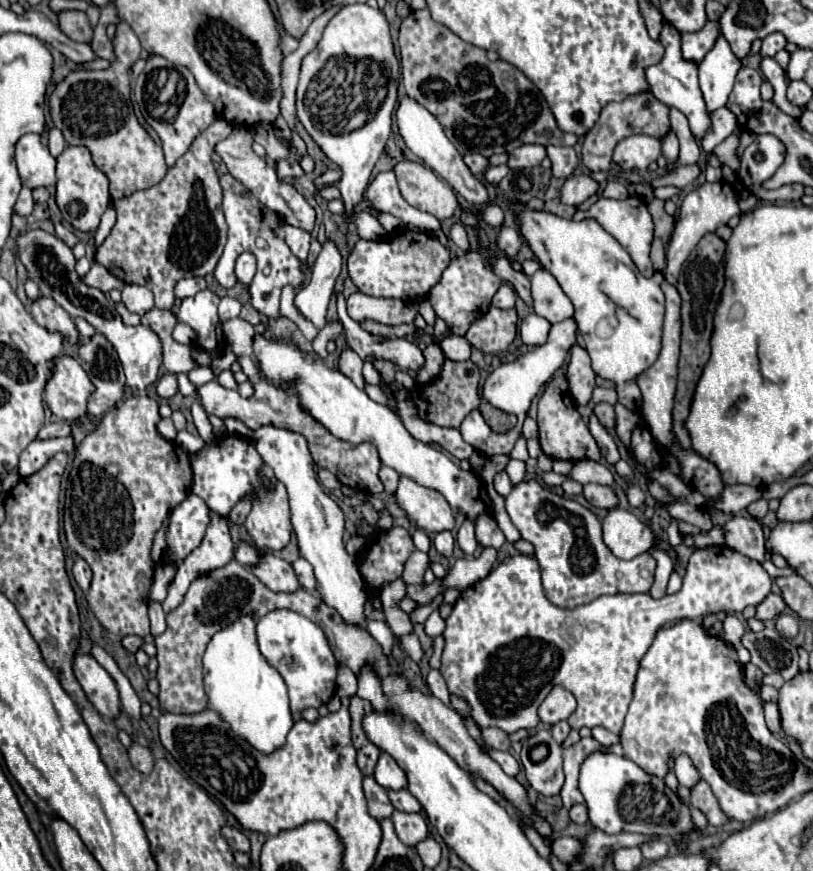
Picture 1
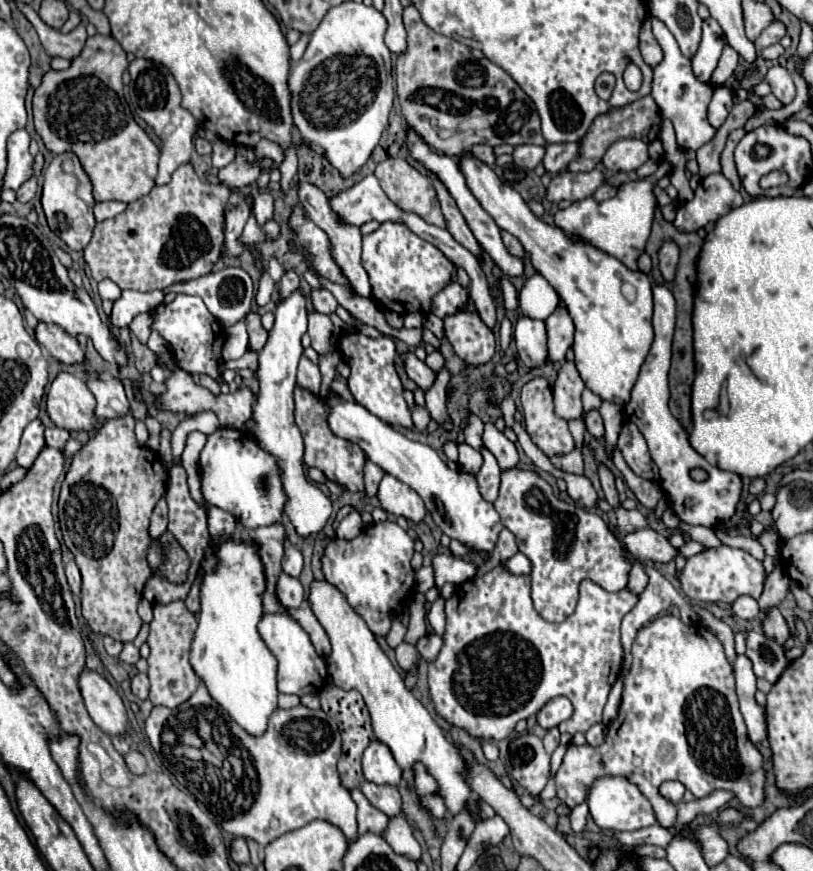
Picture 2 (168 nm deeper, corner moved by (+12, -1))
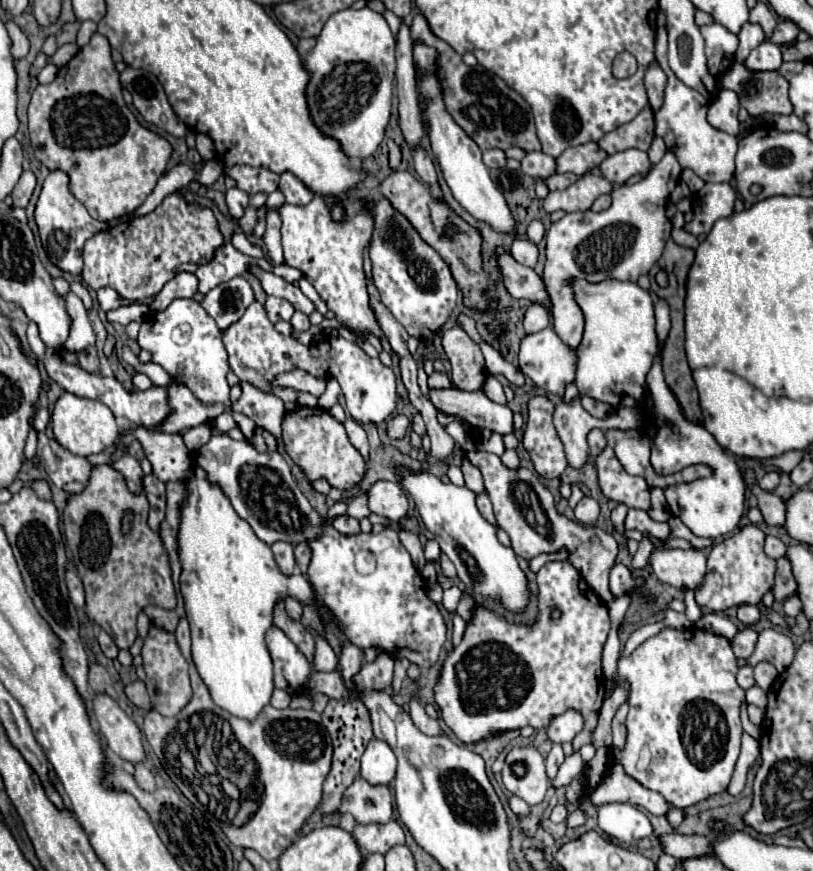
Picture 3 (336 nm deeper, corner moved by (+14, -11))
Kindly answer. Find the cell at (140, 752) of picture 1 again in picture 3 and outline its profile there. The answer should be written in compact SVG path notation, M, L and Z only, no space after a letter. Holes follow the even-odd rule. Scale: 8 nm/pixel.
M136 764L134 766L136 772L134 772L134 778L138 782L138 786L146 792L154 792L156 790L156 780L154 780L154 774L144 766L144 764Z

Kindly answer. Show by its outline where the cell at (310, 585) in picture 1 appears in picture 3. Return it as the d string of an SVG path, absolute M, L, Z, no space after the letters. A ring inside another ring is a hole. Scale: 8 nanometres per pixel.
M274 542L272 546L272 552L274 552L274 558L280 566L280 570L284 574L292 574L294 568L296 568L296 560L294 560L294 552L292 552L292 546L288 542Z

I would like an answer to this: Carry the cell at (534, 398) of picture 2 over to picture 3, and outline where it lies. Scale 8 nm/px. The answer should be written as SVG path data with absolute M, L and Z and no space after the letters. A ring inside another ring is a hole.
M536 396L528 404L528 426L524 432L524 448L528 450L534 468L544 478L558 478L566 464L562 442L552 424L554 404L546 396Z

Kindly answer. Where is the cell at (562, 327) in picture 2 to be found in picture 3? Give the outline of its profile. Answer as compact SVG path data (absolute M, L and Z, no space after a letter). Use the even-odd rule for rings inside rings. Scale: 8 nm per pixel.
M666 152L660 164L654 164L650 168L650 172L646 174L646 178L642 178L640 182L632 184L632 186L620 186L612 192L612 206L604 212L572 212L566 214L562 220L554 222L546 234L546 264L544 264L544 282L548 288L548 294L552 298L552 324L556 334L570 346L570 348L578 348L580 340L582 340L582 332L584 332L584 314L580 310L580 306L574 300L574 290L572 284L578 280L588 280L592 284L604 282L604 280L630 280L636 282L642 274L648 274L652 270L652 266L660 260L662 250L670 238L672 232L672 222L666 218L666 202L668 196L672 194L672 190L678 184L680 178L680 164L676 160L676 156L672 152Z

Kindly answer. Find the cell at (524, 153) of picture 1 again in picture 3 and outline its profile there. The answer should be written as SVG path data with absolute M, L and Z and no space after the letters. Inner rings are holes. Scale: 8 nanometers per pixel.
M528 152L522 160L522 172L534 178L548 178L556 174L556 158L544 152Z

